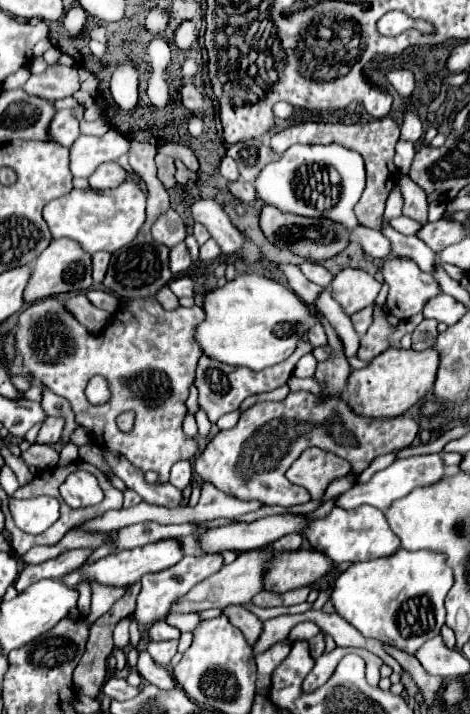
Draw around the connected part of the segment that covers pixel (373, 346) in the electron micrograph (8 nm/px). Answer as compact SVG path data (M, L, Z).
M373 306L373 322L369 330L359 340L357 356L361 360L373 360L381 350L387 350L387 336L393 332L393 326L387 324L387 308Z

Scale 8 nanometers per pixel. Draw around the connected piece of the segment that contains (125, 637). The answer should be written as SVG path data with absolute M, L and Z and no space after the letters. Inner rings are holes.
M123 618L113 630L113 644L115 648L125 648L129 644L129 618Z

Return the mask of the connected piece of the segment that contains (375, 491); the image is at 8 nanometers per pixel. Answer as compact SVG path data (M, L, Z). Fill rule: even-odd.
M427 454L427 456L411 456L411 458L399 458L395 460L391 466L387 466L385 470L373 474L373 478L365 484L355 484L351 486L347 492L339 494L333 502L335 506L339 508L345 508L345 510L353 510L357 506L363 506L363 504L369 504L369 506L375 506L379 510L387 510L391 506L391 502L395 502L397 498L401 496L407 496L409 492L413 492L415 488L419 486L431 486L435 484L441 476L443 476L443 462L441 462L441 456L439 454Z

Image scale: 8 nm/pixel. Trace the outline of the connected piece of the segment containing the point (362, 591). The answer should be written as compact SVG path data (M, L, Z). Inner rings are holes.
M399 548L391 556L347 566L335 580L331 600L337 614L353 624L365 638L377 638L407 654L415 654L427 640L435 638L445 624L443 600L453 582L453 570L447 566L443 552L409 552Z

